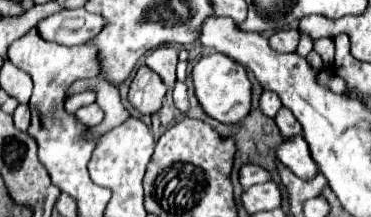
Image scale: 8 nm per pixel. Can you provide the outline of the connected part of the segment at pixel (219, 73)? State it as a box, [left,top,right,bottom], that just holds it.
[193,53,251,123]

